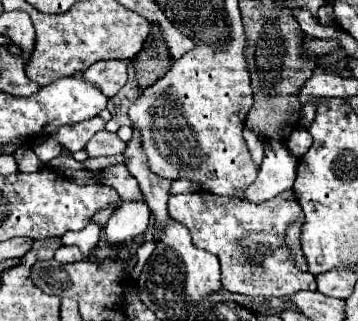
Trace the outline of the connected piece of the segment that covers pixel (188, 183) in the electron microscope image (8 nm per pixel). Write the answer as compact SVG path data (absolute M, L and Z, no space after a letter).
M173 180L171 184L171 194L179 194L179 192L195 192L199 190L201 184L193 182L193 180Z

